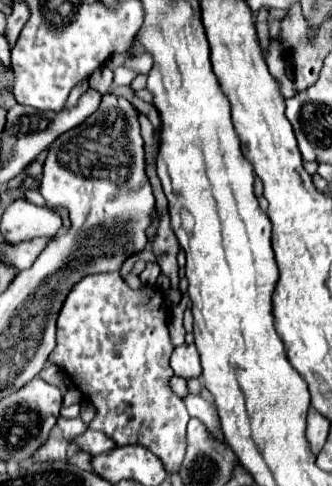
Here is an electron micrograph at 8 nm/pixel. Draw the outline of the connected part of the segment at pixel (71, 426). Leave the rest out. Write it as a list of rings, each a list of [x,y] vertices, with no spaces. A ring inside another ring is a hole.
[[[59,417],[57,419],[57,427],[63,429],[63,437],[69,441],[73,437],[77,437],[79,433],[83,433],[87,429],[87,425],[77,417],[77,419],[65,419],[65,417]]]

